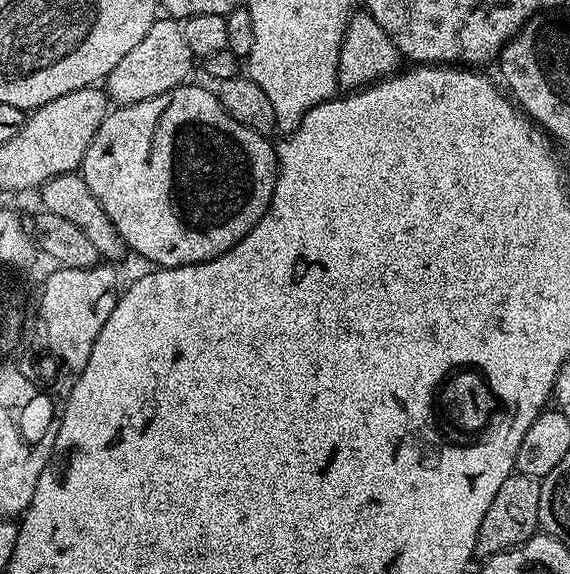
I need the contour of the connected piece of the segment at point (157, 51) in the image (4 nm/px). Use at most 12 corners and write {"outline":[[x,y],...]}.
{"outline":[[182,25],[153,28],[107,74],[119,106],[161,96],[190,79]]}

